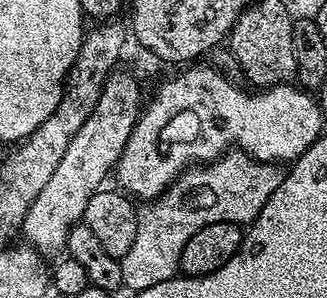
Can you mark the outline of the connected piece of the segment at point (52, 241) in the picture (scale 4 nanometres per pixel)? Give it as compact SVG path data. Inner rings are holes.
M113 70L109 74L102 97L98 101L98 105L94 105L94 113L90 113L90 117L86 117L86 125L82 125L82 129L78 129L78 133L74 133L66 153L62 153L62 161L58 161L58 169L54 169L50 181L46 181L46 185L42 185L42 193L38 193L38 197L34 197L34 201L28 207L22 228L22 239L27 246L41 253L56 251L59 247L61 250L67 244L70 229L83 220L86 201L90 201L92 194L105 186L104 178L107 175L109 178L110 172L120 160L120 154L126 149L126 141L130 137L130 133L136 127L140 111L140 104L138 105L140 83L130 72L120 70Z

